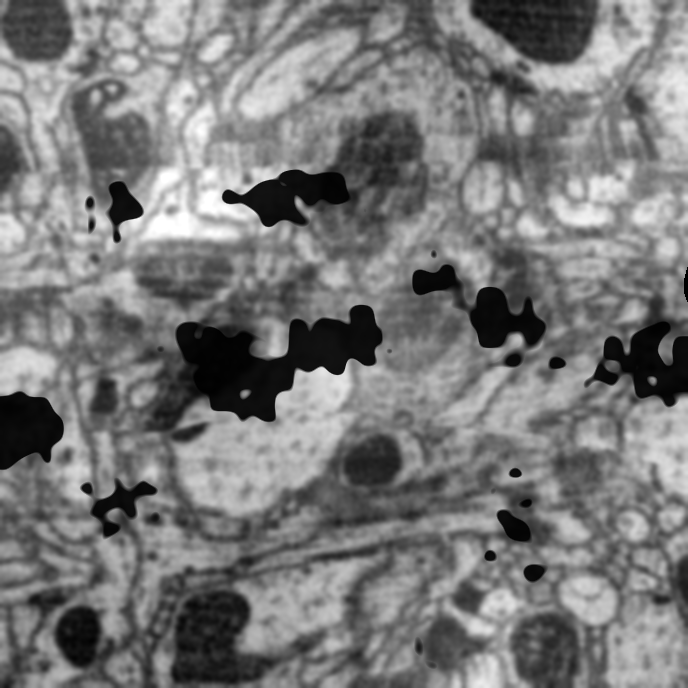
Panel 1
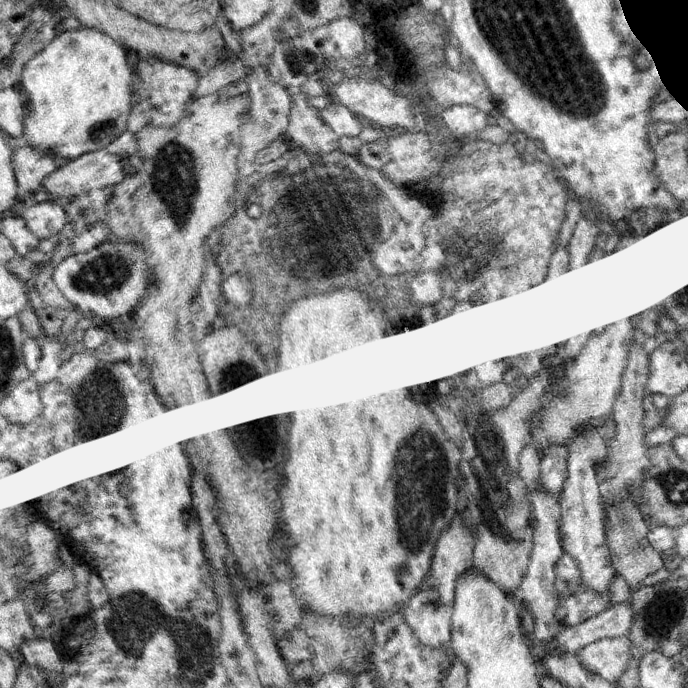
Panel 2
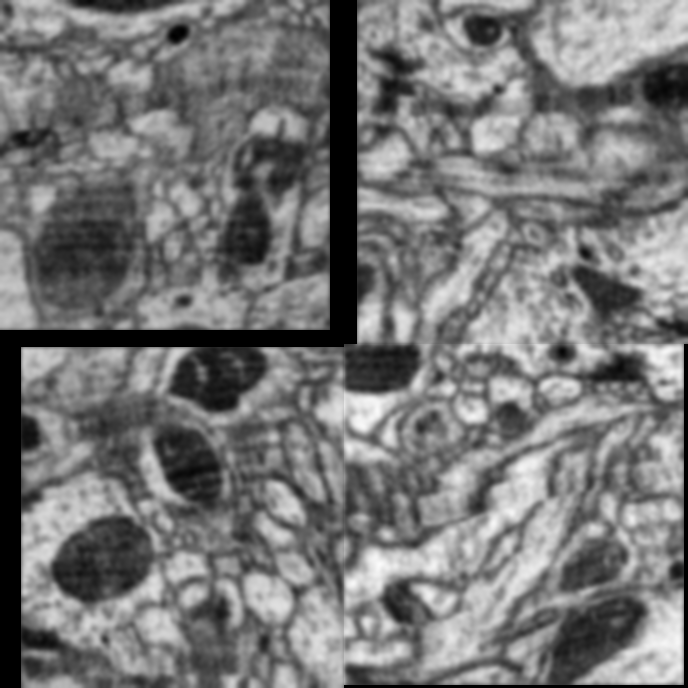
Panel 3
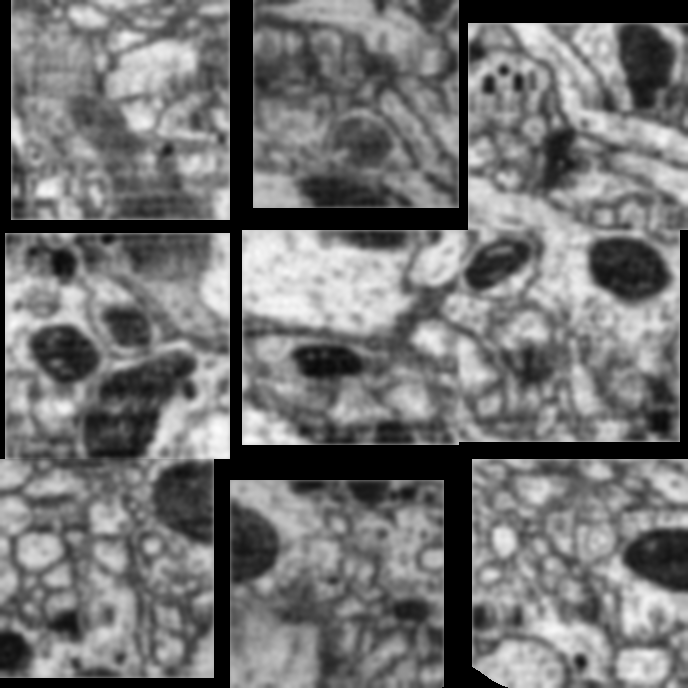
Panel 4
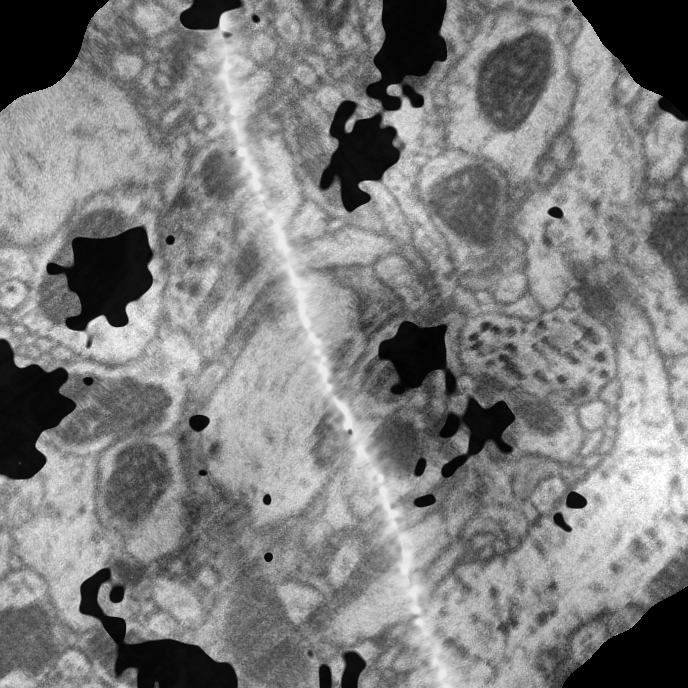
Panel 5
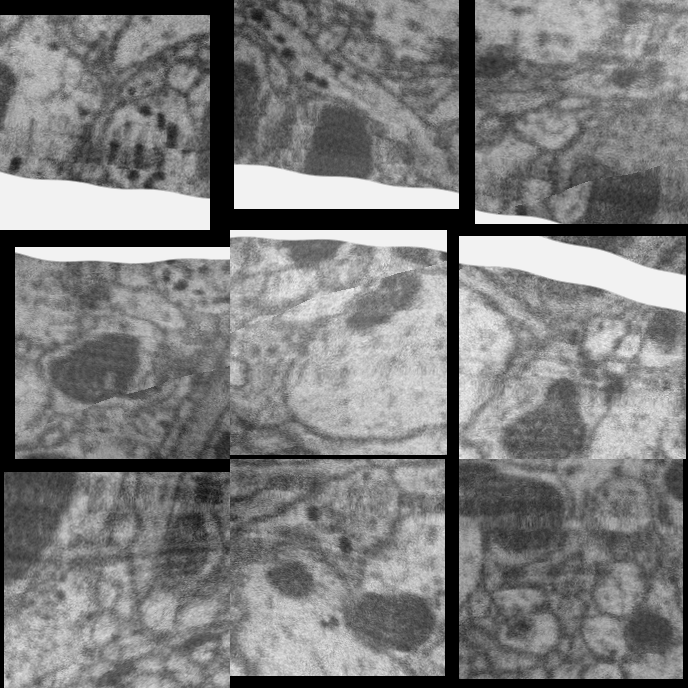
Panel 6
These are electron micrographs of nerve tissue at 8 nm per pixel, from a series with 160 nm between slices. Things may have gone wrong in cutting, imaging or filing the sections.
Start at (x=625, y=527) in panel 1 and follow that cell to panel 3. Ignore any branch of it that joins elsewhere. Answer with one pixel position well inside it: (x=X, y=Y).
(x=283, y=501)

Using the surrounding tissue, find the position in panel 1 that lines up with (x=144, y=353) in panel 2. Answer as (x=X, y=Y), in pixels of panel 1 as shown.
(x=450, y=513)

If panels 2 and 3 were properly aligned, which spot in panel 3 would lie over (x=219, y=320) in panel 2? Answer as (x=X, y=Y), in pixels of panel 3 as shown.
(x=85, y=421)

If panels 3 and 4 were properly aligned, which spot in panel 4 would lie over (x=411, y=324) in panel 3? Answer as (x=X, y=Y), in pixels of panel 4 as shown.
(x=611, y=607)

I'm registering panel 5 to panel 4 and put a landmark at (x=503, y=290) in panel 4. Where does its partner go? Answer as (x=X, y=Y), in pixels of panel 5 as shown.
(x=414, y=169)

